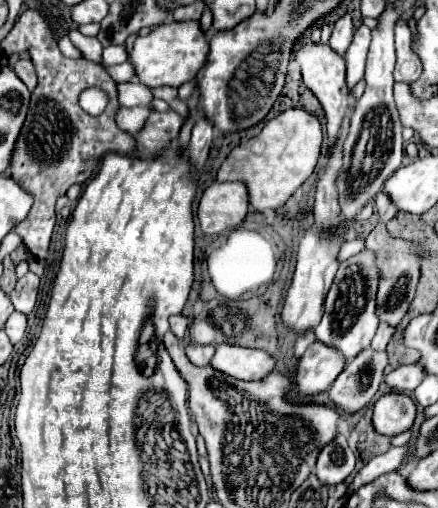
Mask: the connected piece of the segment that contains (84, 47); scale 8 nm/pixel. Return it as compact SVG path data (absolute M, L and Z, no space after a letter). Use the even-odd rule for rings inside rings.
M72 29L68 35L70 35L70 41L82 51L84 59L94 61L94 63L100 63L100 61L102 61L102 59L100 59L100 55L102 55L102 45L98 43L96 37L86 37L86 35L82 35L78 29Z

